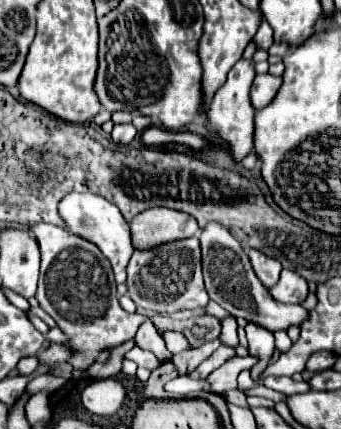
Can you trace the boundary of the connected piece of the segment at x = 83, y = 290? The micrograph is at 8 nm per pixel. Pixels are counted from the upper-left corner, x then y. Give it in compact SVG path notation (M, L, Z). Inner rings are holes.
M49 223L33 225L31 233L41 247L41 275L35 299L39 301L39 307L51 315L57 327L67 335L67 341L63 341L63 345L71 351L67 363L75 369L87 369L97 361L101 351L113 349L133 339L137 327L149 317L127 313L119 305L113 269L97 245Z

